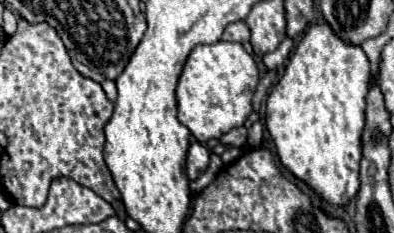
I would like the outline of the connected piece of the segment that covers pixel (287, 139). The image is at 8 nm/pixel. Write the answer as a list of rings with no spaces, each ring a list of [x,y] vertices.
[[[311,25],[297,43],[283,77],[267,97],[265,125],[275,141],[281,163],[309,187],[313,187],[329,203],[349,203],[359,191],[359,161],[361,161],[361,133],[365,125],[365,95],[371,69],[369,59],[361,47],[343,43],[331,31],[331,25]]]

